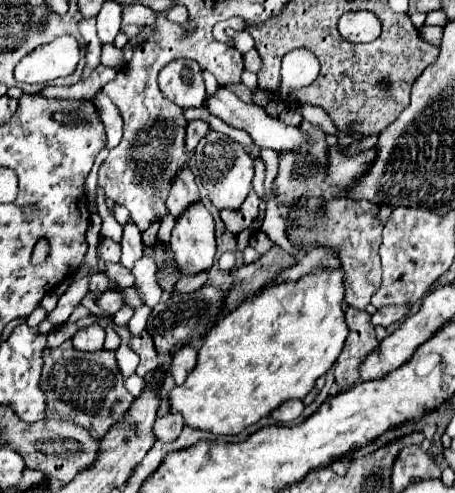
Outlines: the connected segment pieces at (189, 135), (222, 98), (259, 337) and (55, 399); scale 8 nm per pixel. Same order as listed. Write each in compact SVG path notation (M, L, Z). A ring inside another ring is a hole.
M201 119L189 121L189 125L185 129L185 151L193 153L195 147L197 147L197 143L199 143L199 139L205 137L207 131L209 131L209 125L205 121L201 121Z
M219 87L215 95L207 97L207 109L209 113L213 113L215 117L223 119L227 125L233 125L237 129L243 129L251 135L251 139L255 141L255 145L259 147L269 147L277 153L283 153L283 151L293 151L297 149L301 143L305 143L305 135L299 133L297 127L289 127L285 125L283 121L275 119L275 117L269 117L265 113L265 109L261 109L259 105L253 105L253 103L243 103L235 93L231 93L227 87Z
M323 267L315 273L309 273L309 275L303 275L299 281L283 281L283 283L275 283L271 287L267 287L265 291L261 291L257 297L249 299L249 301L243 301L237 309L233 309L231 313L227 313L217 325L213 325L213 329L207 331L207 335L203 337L203 345L199 347L199 361L195 365L195 369L189 373L187 381L181 385L181 387L175 387L171 393L169 393L169 399L171 399L171 411L179 411L183 417L185 417L185 423L195 427L195 429L209 429L213 433L219 433L219 435L235 435L239 433L241 429L245 429L247 425L251 423L257 423L261 417L269 415L271 409L275 409L277 405L281 405L283 401L287 399L303 399L315 385L315 379L325 375L327 369L333 365L333 361L339 357L341 349L343 349L343 343L345 343L345 337L349 333L347 329L347 323L345 323L345 311L343 311L343 299L345 299L345 271L339 267L339 269L329 269L329 267Z
M71 339L55 349L43 351L41 389L47 397L45 419L63 417L65 421L73 421L89 429L95 437L103 437L133 401L133 395L125 389L125 379L117 367L115 353L107 349L95 353L79 351L73 347Z

